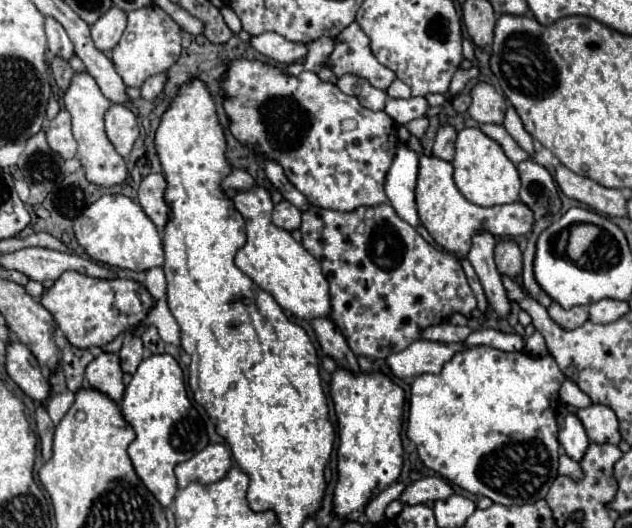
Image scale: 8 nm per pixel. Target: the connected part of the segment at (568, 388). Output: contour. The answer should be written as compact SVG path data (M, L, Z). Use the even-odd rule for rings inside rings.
M569 380L563 382L563 386L559 390L559 398L563 404L575 406L575 408L587 408L591 404L591 398L575 382L569 382Z

